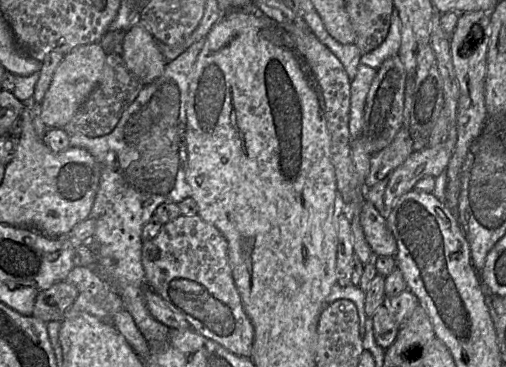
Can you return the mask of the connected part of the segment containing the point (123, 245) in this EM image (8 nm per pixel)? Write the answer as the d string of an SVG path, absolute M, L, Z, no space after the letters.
M205 39L194 42L181 55L167 62L163 74L150 84L142 86L132 104L122 114L115 128L107 135L87 137L82 134L69 136L71 147L87 150L99 163L101 176L89 218L95 220L95 231L89 247L96 255L97 263L92 269L100 278L120 295L125 309L131 314L138 329L147 340L150 351L159 350L168 339L170 328L157 321L149 312L144 298L147 287L141 261L142 228L162 203L179 203L191 197L186 182L187 150L185 142L186 105L190 86L190 75Z

